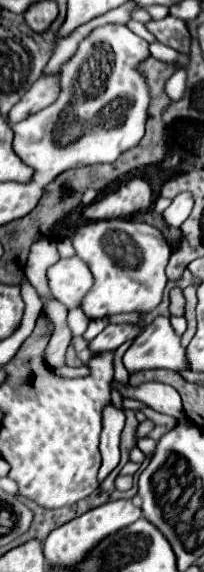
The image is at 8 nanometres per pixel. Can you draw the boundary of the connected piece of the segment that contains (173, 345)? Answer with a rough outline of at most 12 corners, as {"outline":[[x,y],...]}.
{"outline":[[156,316],[124,354],[128,374],[188,368],[170,318]]}

